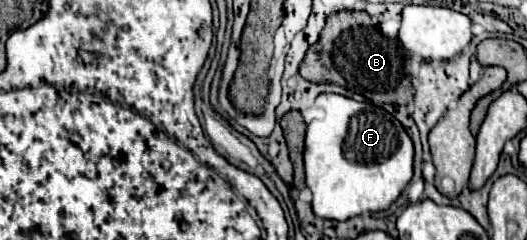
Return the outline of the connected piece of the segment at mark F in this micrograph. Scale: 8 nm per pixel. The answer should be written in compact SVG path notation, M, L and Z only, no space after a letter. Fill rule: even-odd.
M319 94L315 118L307 124L303 151L305 178L313 192L313 212L329 220L347 220L369 210L389 208L413 176L413 142L401 122L371 102L357 102L341 94Z

